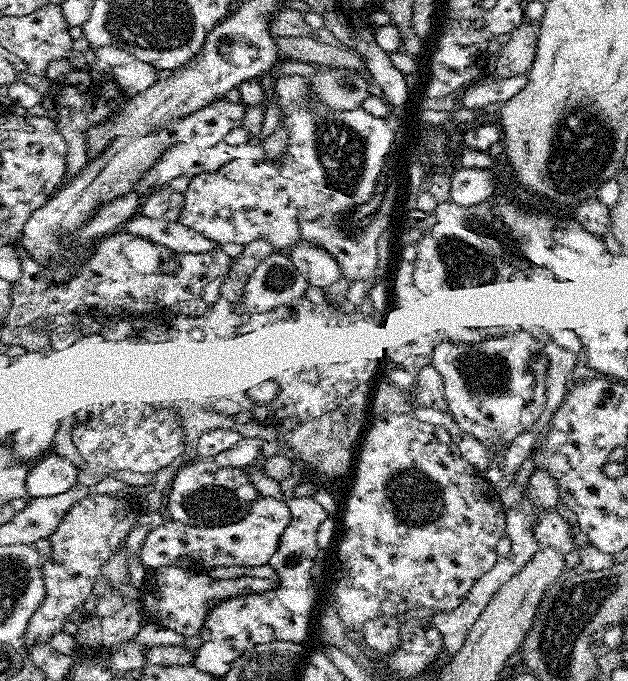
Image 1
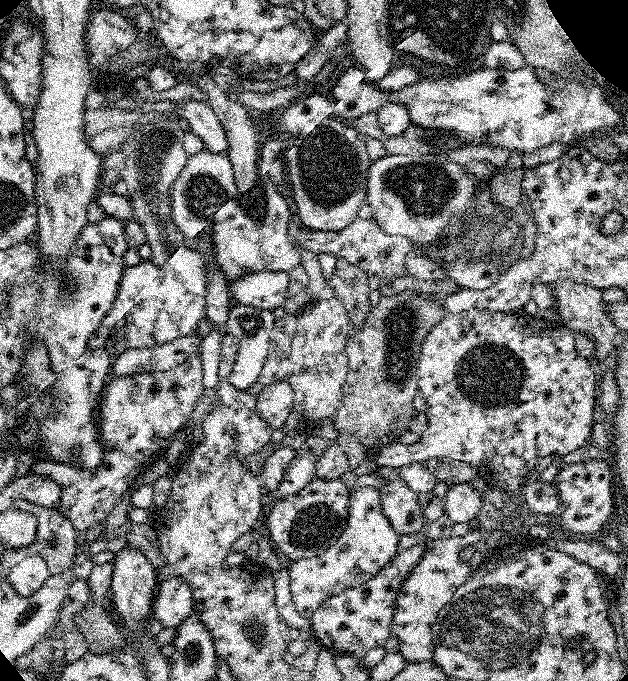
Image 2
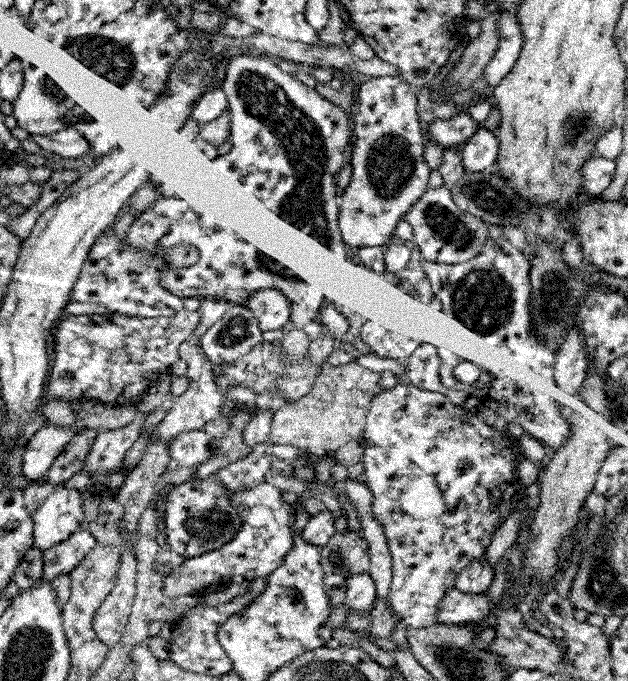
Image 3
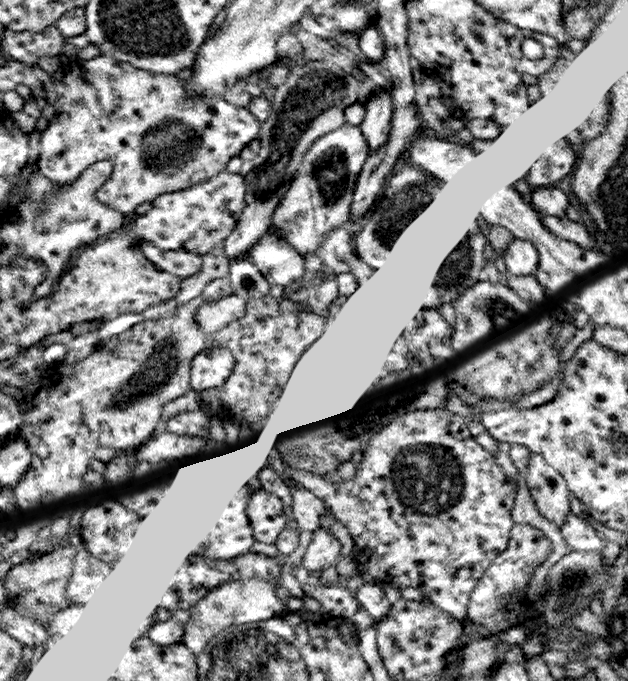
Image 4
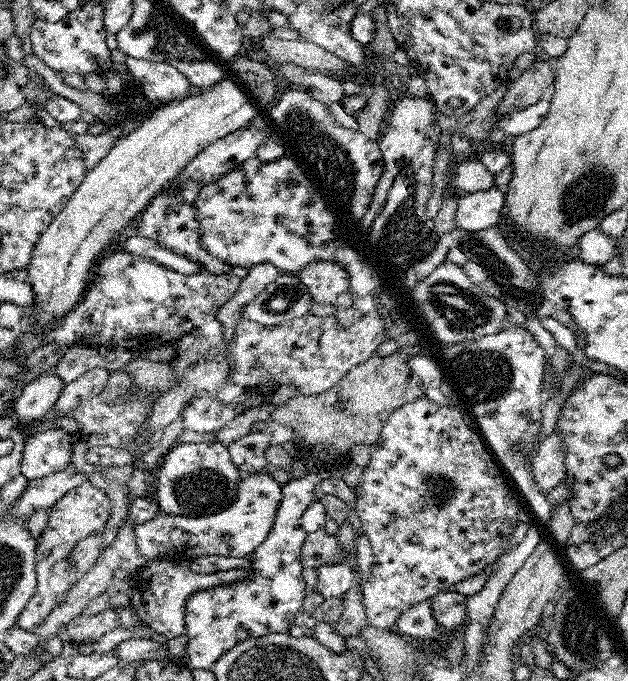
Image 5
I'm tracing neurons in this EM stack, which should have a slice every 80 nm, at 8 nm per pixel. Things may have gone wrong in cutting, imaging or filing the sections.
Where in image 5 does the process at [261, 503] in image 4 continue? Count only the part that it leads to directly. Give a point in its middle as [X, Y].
[217, 619]

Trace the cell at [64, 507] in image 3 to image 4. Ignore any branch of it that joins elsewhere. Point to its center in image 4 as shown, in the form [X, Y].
[11, 462]

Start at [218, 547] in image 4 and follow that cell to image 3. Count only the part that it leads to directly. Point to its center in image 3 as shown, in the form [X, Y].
[267, 535]

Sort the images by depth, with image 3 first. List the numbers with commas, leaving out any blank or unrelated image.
3, 5, 1, 2, 4

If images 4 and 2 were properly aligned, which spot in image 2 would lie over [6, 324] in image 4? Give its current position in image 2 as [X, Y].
[90, 507]

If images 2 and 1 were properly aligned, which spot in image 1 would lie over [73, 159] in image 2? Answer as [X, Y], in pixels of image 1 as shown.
[257, 35]

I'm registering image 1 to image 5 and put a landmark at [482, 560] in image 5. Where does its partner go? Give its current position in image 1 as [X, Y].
[458, 583]

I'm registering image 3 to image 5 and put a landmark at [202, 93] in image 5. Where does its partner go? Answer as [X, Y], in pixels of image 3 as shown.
[106, 151]

